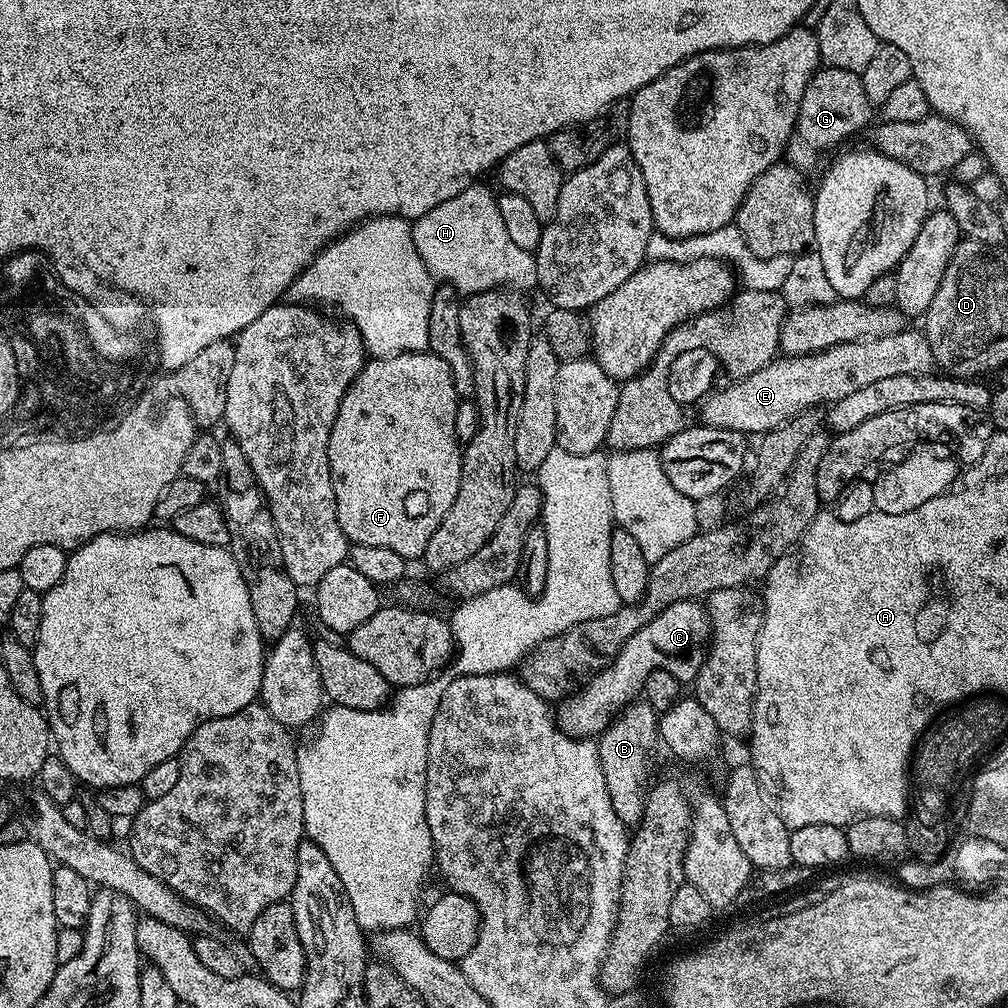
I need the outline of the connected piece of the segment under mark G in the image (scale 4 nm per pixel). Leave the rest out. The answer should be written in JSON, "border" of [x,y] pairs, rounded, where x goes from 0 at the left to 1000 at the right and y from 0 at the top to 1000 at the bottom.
{"border":[[[817,65],[800,85],[800,93],[796,93],[789,134],[795,135],[806,147],[825,147],[857,126],[860,128],[866,122],[865,111],[867,104],[859,97],[859,85],[855,85],[852,71]]]}

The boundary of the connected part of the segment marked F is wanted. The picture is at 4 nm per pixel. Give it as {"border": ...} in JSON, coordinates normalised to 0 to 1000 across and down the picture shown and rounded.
{"border":[[[396,349],[390,353],[375,353],[366,356],[361,366],[351,375],[351,379],[343,387],[339,399],[335,403],[335,411],[331,415],[331,423],[327,427],[325,439],[325,457],[327,470],[331,478],[331,494],[333,495],[333,513],[335,522],[339,522],[339,530],[349,540],[359,542],[383,542],[399,550],[402,556],[409,558],[411,554],[420,553],[423,538],[431,534],[438,514],[450,502],[450,494],[454,494],[454,482],[458,478],[458,438],[452,434],[452,402],[454,394],[450,375],[446,371],[446,363],[438,359],[430,349]]]}

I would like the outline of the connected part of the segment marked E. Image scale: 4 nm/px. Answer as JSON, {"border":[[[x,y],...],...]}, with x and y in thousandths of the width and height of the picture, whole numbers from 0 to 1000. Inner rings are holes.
{"border":[[[901,323],[886,333],[863,333],[859,337],[828,341],[805,353],[768,356],[739,377],[727,377],[719,380],[719,385],[711,384],[703,389],[693,402],[694,413],[698,416],[695,418],[703,425],[757,431],[776,423],[794,409],[813,403],[810,401],[824,403],[847,391],[847,387],[856,387],[875,375],[891,371],[926,371],[929,364],[920,333]]]}

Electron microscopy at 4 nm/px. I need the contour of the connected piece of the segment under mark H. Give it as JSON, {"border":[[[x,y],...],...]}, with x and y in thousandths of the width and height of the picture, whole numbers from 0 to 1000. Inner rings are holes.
{"border":[[[473,181],[458,188],[458,192],[438,200],[438,204],[431,204],[427,212],[419,212],[414,218],[408,219],[411,244],[415,244],[415,252],[419,260],[423,260],[423,268],[427,268],[430,279],[450,284],[457,295],[463,296],[493,284],[503,284],[509,288],[533,285],[532,255],[516,247],[505,235],[498,221],[498,212],[494,212],[492,195],[493,191],[487,190],[480,181]]]}

